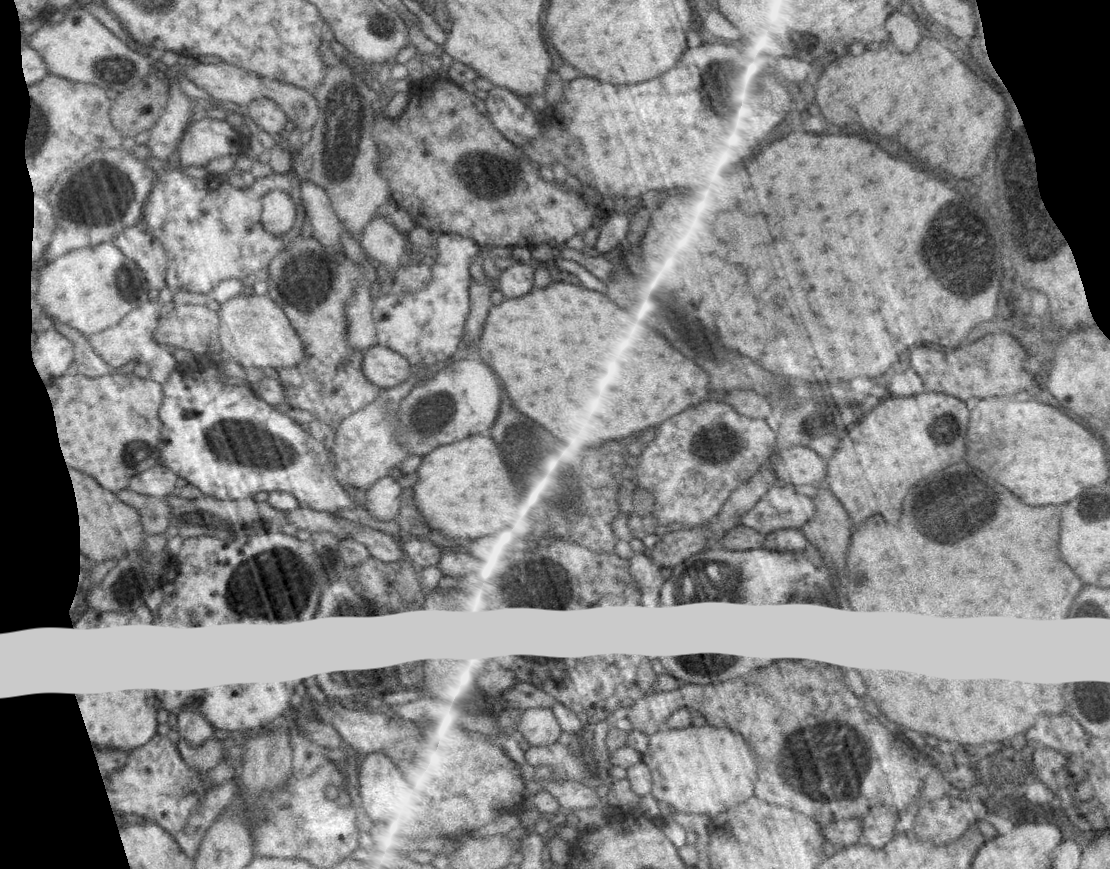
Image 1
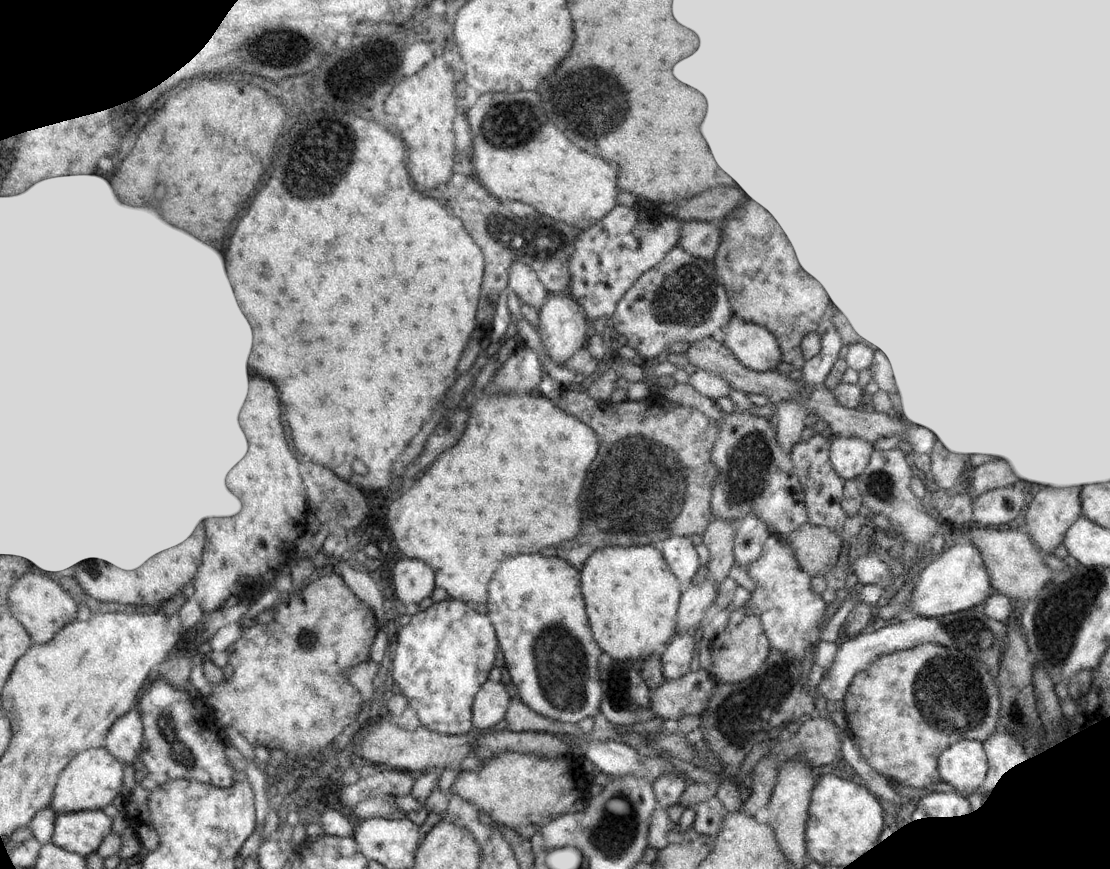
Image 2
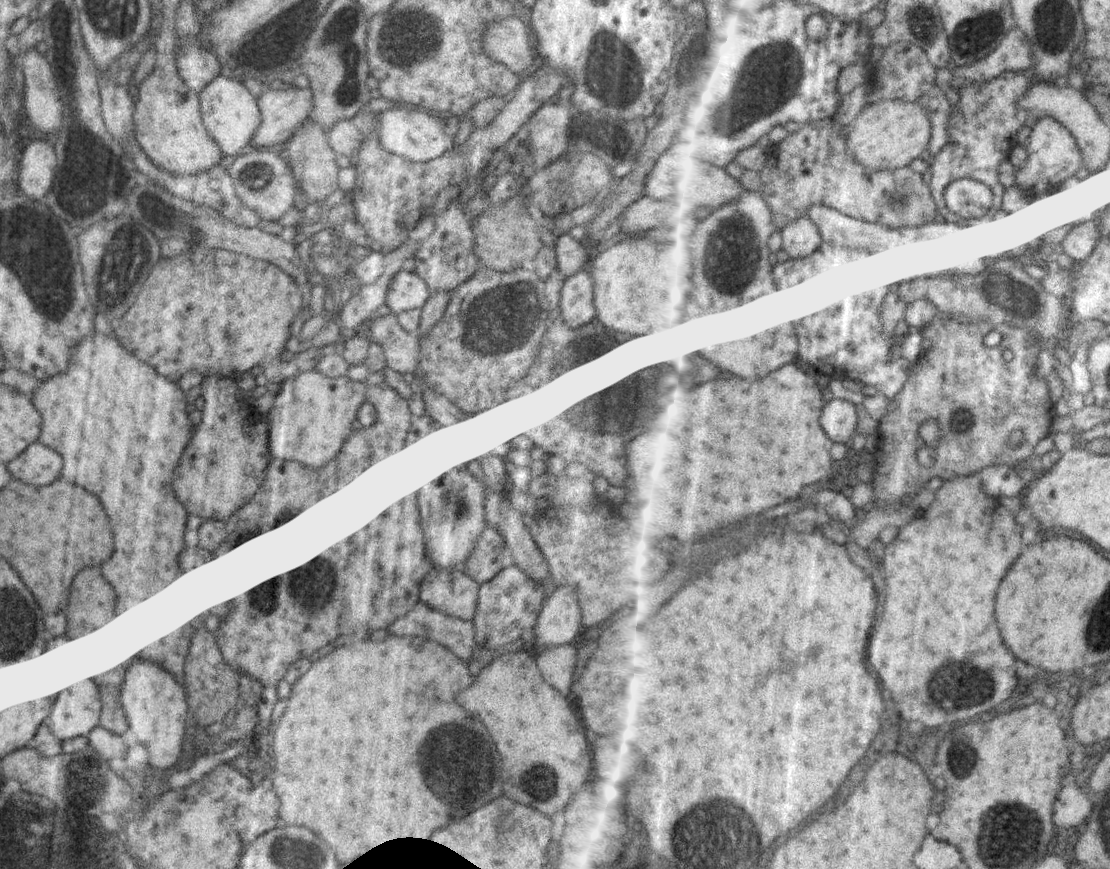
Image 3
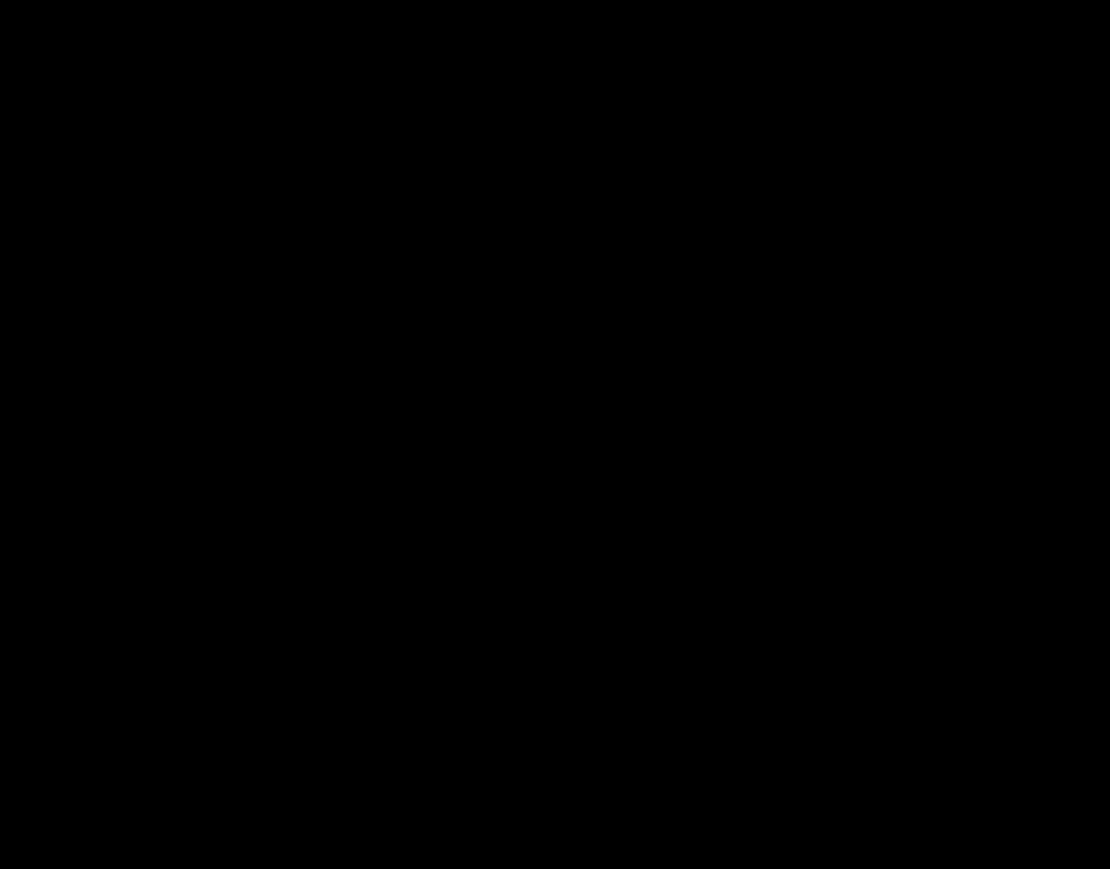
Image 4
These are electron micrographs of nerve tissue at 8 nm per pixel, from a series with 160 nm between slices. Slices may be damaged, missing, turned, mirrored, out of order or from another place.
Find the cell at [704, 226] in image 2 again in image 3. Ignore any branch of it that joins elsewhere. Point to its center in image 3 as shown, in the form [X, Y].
[451, 591]

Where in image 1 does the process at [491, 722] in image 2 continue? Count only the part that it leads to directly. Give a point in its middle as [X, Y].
[386, 367]

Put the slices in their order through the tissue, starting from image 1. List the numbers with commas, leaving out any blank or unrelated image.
1, 3, 2

